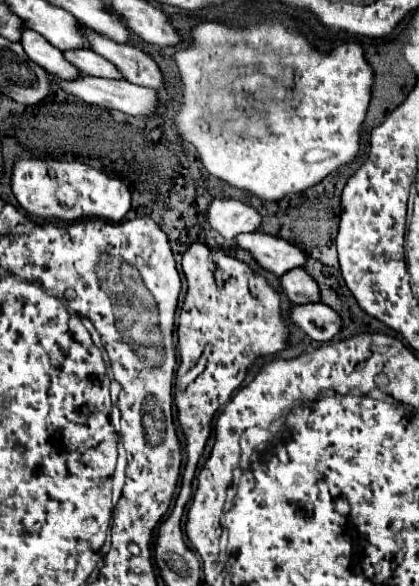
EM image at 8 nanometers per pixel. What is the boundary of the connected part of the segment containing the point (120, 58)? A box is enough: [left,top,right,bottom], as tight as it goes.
[82,27,164,91]

